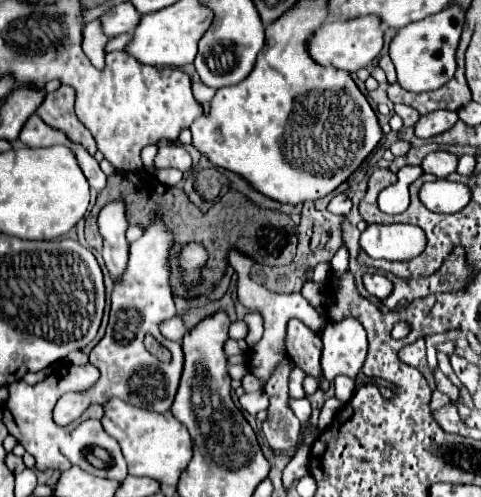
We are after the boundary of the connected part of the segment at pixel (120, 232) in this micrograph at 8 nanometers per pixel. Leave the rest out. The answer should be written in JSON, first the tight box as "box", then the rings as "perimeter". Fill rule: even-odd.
{"box":[98,201,128,281],"perimeter":[[[110,201],[108,205],[104,205],[104,209],[98,215],[98,229],[104,239],[102,257],[112,279],[116,281],[128,261],[128,221],[124,217],[124,201]]]}

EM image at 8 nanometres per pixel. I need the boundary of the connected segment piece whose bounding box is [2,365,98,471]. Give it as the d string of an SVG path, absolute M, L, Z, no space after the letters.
M60 365L44 381L36 385L28 385L24 381L16 381L8 385L8 399L4 401L4 409L2 409L2 423L6 425L8 433L16 437L18 443L36 459L38 471L46 471L46 469L66 471L72 467L72 463L58 449L60 427L52 421L52 407L56 405L64 389L86 389L96 381L96 375L98 369L94 365Z

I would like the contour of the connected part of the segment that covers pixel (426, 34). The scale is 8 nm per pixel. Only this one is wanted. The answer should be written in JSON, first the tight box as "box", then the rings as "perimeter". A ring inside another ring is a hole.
{"box":[390,7,464,93],"perimeter":[[[446,7],[436,15],[426,17],[400,29],[390,43],[390,57],[396,67],[398,85],[410,93],[424,93],[440,89],[454,77],[456,71],[456,47],[464,25],[464,11],[460,7]],[[432,53],[432,57],[430,57]]]}

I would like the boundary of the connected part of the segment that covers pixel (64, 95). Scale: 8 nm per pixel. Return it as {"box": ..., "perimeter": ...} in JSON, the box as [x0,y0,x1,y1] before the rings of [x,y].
{"box":[38,85,96,155],"perimeter":[[[62,85],[54,93],[48,93],[44,103],[38,109],[38,117],[46,121],[56,131],[62,131],[72,143],[84,145],[90,155],[96,153],[96,141],[90,135],[88,129],[80,123],[80,119],[74,113],[74,89],[68,85]]]}

